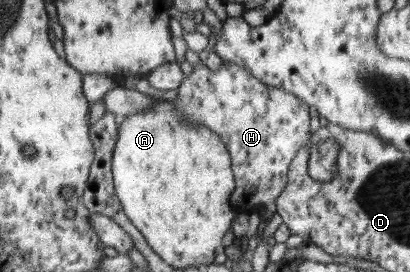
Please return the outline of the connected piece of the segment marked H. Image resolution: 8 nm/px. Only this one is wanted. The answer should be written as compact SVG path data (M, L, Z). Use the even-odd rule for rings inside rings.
M222 61L221 67L215 71L203 63L193 65L191 75L185 76L173 102L177 110L181 110L181 116L185 120L189 118L193 125L207 126L224 139L228 152L232 155L233 175L236 180L232 204L237 206L239 211L258 211L275 204L276 198L287 188L287 170L291 169L292 161L305 146L311 147L310 106L307 106L304 100L299 100L292 91L270 87L249 69L229 61Z

